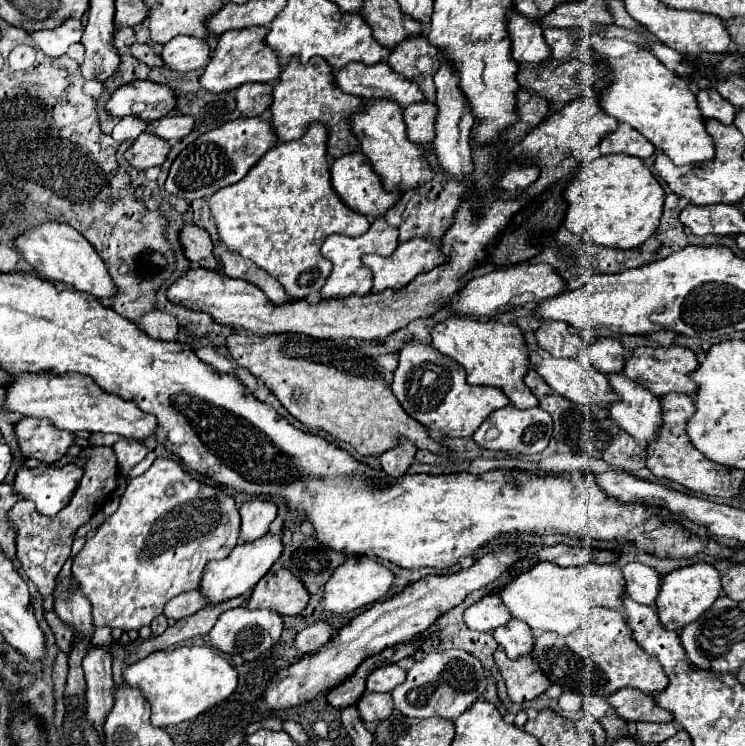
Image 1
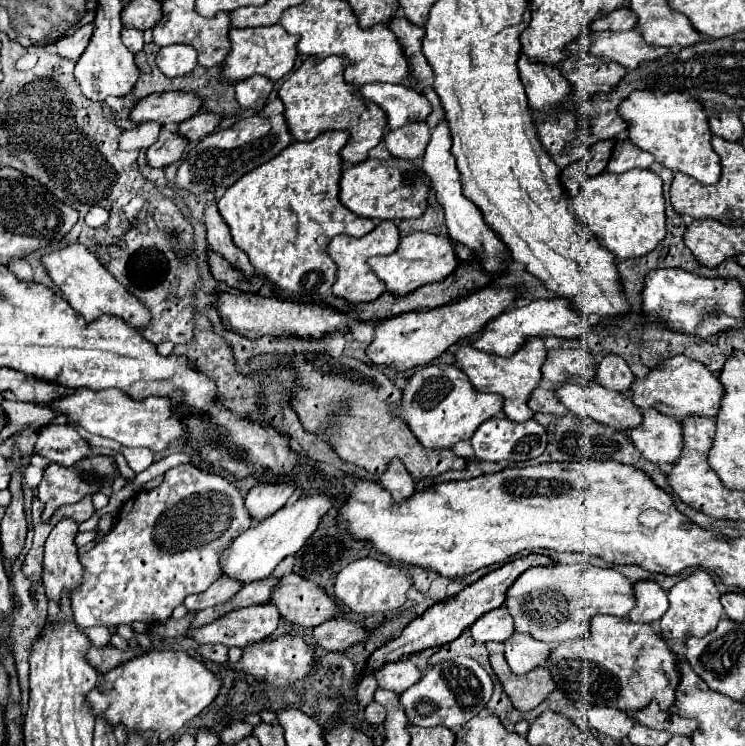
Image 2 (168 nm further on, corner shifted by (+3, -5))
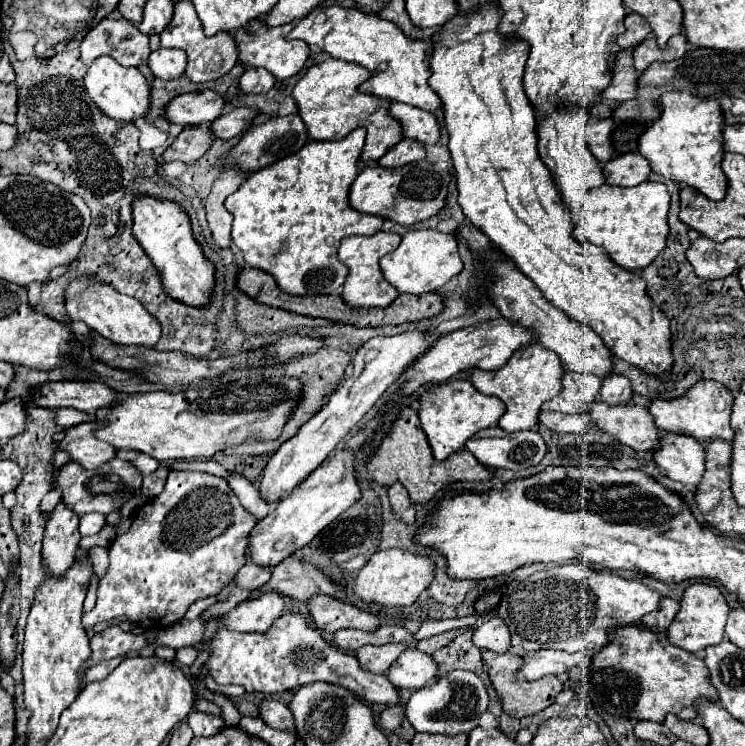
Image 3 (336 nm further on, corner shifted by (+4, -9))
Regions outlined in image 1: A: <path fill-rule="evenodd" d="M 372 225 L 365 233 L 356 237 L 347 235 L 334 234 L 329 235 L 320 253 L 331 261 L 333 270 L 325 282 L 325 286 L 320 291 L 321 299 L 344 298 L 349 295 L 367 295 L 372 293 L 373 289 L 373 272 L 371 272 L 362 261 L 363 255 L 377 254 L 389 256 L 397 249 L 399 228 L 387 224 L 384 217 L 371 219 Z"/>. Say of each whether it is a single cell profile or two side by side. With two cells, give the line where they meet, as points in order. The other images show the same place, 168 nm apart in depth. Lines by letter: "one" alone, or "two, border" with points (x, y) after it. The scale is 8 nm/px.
A: one

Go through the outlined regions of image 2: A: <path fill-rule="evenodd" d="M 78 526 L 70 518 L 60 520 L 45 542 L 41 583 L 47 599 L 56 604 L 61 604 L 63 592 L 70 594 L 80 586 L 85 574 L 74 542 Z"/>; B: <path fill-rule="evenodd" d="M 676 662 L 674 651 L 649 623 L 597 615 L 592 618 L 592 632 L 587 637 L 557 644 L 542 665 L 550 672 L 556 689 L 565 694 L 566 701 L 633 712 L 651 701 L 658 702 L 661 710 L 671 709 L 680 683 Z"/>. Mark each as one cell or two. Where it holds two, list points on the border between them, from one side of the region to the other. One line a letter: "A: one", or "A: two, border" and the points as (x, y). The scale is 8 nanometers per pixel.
A: one
B: one

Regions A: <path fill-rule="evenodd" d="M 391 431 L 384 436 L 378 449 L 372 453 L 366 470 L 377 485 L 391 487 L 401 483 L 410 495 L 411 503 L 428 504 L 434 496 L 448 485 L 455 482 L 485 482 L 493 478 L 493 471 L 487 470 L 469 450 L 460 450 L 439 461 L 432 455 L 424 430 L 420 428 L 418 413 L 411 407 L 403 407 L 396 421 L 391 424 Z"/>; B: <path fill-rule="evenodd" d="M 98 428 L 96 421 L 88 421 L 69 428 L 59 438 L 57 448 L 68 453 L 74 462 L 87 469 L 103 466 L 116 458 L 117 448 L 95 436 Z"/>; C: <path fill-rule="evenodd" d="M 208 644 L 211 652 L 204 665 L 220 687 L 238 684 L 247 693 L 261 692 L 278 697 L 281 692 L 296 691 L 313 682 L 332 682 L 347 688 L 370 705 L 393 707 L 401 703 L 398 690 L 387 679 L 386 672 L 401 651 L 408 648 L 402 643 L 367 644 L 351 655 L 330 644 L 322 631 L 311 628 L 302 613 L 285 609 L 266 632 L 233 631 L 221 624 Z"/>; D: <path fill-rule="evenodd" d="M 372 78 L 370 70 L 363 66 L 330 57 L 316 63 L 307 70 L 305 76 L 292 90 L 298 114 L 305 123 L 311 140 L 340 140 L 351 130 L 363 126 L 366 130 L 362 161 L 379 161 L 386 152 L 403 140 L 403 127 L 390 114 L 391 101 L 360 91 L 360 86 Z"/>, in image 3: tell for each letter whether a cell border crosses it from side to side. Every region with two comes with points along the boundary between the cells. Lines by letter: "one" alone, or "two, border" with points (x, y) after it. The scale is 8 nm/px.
A: one
B: one
C: two, border (354, 654), (357, 662), (363, 669), (385, 675)
D: one

